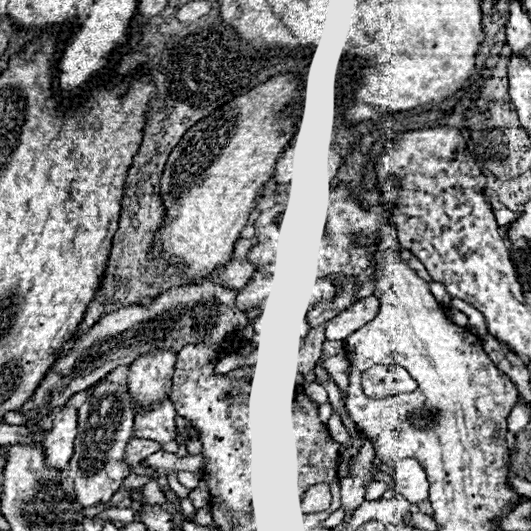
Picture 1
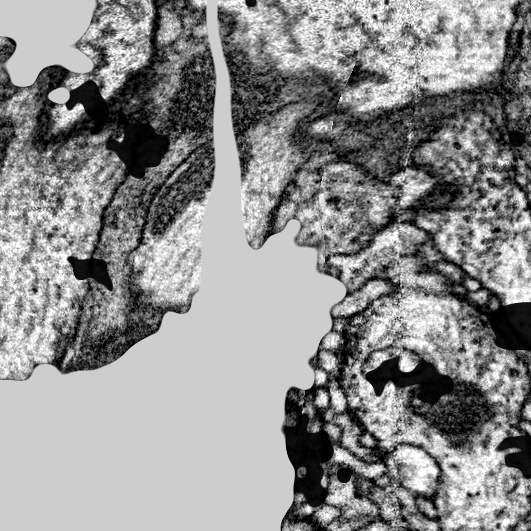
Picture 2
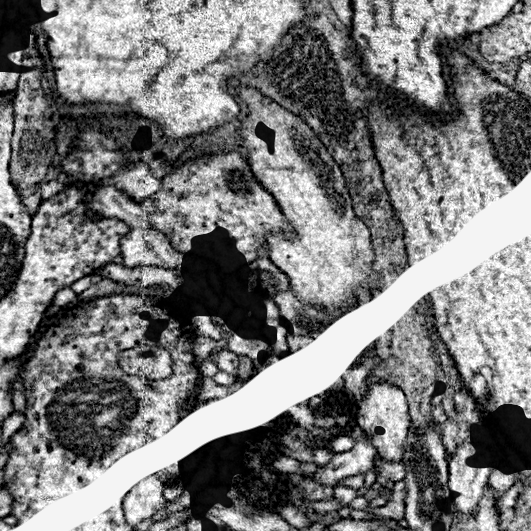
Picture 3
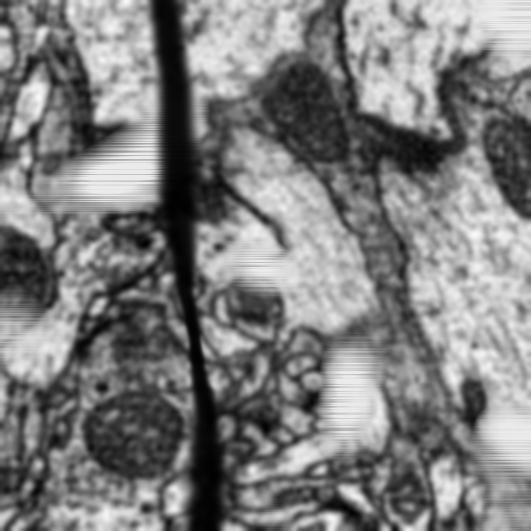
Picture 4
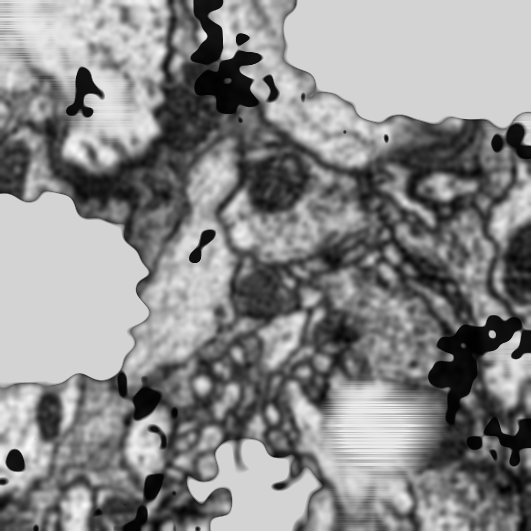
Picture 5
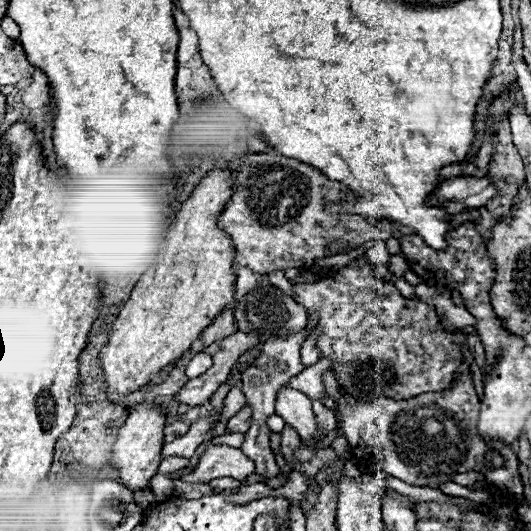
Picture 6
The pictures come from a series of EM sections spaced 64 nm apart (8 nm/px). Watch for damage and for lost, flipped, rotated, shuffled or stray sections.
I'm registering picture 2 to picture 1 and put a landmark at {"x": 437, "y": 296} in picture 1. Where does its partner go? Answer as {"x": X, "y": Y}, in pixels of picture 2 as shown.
{"x": 453, "y": 278}

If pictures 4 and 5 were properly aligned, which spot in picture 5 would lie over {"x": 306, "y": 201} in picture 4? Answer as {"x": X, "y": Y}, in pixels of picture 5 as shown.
{"x": 199, "y": 188}

